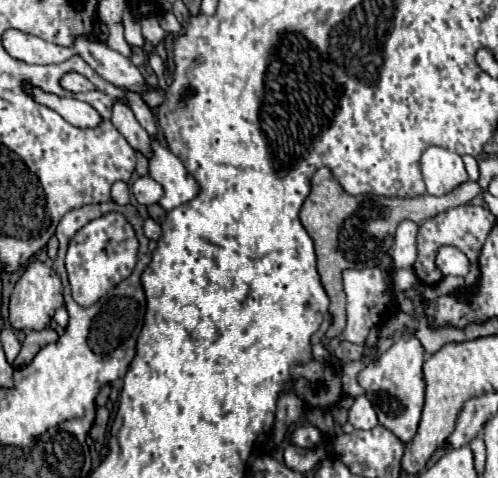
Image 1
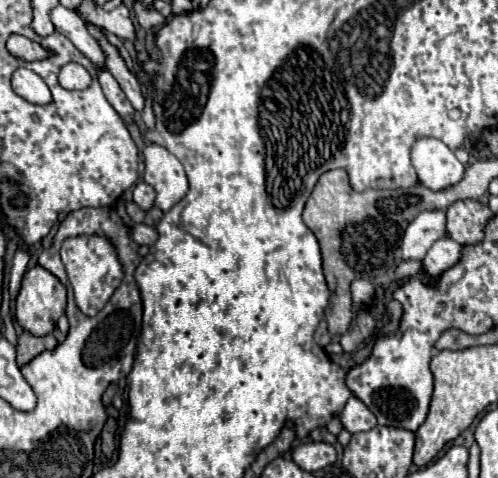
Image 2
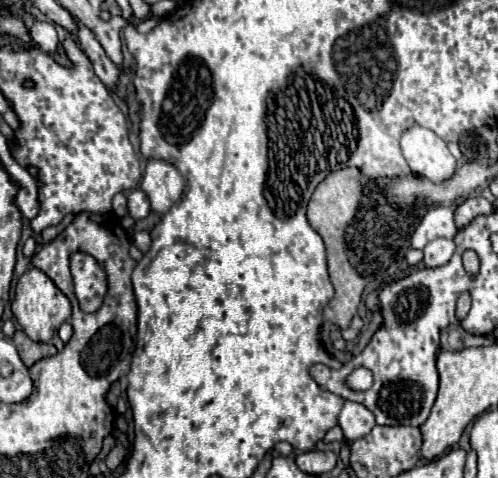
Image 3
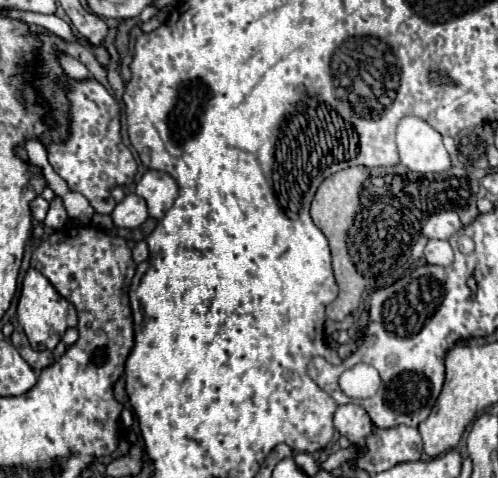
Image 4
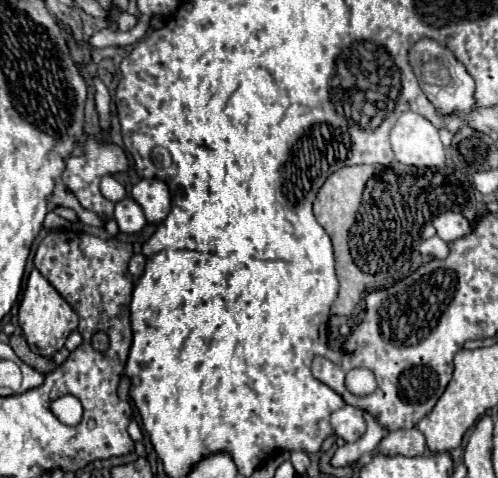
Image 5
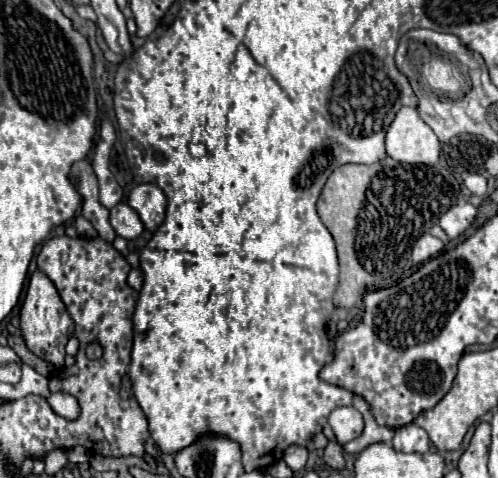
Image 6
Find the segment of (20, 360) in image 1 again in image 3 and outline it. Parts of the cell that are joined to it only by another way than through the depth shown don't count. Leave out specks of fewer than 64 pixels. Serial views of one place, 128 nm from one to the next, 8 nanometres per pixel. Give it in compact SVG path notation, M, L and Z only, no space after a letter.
M16 330L16 334L14 334L14 344L16 344L16 348L18 348L18 352L20 352L20 358L22 358L22 362L30 368L32 364L36 364L38 360L42 360L42 358L48 358L48 356L54 356L56 354L56 348L54 348L54 344L40 344L40 342L32 342L22 330Z

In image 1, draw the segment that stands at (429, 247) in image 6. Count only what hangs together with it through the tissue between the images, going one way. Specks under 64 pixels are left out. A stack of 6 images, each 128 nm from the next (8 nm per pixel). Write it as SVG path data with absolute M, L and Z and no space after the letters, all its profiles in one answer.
M442 246L436 254L436 268L444 274L444 276L466 276L470 270L470 262L464 256L464 252L460 252L456 246Z

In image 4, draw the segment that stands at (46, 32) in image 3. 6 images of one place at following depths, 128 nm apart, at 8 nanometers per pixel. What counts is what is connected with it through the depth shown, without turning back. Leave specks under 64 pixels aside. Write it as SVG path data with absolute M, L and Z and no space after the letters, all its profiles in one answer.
M60 54L60 62L62 62L64 72L70 78L74 78L74 80L88 80L90 78L90 72L82 62L78 62L78 60L74 60L74 58L66 56L66 54Z

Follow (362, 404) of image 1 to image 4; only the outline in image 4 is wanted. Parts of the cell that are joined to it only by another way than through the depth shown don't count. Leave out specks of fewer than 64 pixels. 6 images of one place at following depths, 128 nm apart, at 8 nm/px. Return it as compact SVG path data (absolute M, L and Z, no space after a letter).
M346 404L346 406L338 406L336 410L334 428L342 436L346 436L352 444L362 446L368 434L372 432L372 420L358 404Z

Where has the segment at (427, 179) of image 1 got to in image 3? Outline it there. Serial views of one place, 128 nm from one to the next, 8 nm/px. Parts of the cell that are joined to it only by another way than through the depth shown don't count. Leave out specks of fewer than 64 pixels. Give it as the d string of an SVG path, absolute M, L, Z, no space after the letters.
M410 126L400 138L400 146L410 170L432 182L442 182L456 170L446 142L424 126Z

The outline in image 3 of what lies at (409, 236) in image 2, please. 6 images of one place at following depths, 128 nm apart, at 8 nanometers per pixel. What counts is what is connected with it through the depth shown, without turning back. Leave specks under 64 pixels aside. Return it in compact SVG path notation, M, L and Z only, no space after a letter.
M448 206L432 208L412 234L412 248L424 248L434 238L454 238L456 232L458 228L454 222L454 210Z

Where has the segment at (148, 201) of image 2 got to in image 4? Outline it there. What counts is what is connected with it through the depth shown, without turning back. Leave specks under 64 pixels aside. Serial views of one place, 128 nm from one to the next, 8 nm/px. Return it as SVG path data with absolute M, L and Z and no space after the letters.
M128 194L122 202L116 204L112 212L114 226L118 228L138 228L140 224L146 222L146 218L148 218L146 202L136 194Z

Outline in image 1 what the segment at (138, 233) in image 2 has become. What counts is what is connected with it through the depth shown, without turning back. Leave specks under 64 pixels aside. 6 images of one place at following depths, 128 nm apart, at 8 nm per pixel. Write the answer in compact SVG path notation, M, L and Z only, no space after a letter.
M146 218L146 220L144 220L144 234L146 234L146 238L150 238L150 240L158 240L160 234L162 234L160 224L154 222L152 218Z

